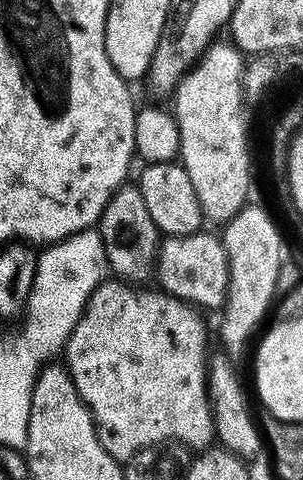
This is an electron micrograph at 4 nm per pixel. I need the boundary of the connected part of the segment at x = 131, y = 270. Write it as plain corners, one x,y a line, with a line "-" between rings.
138,185
120,186
118,192
105,204
97,229
103,241
110,273
116,279
128,284
147,284
152,281
161,235
153,224
153,216
149,216
145,196
141,196

